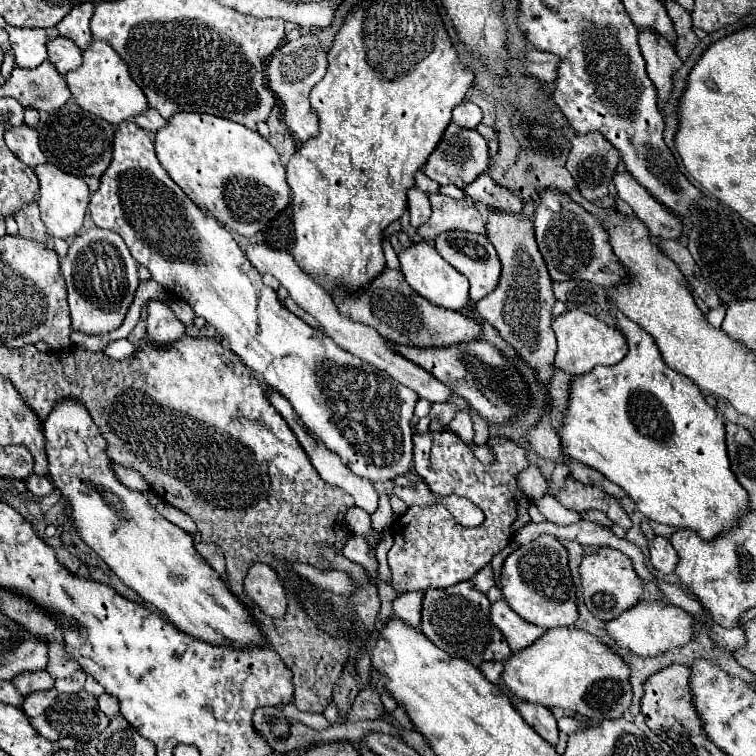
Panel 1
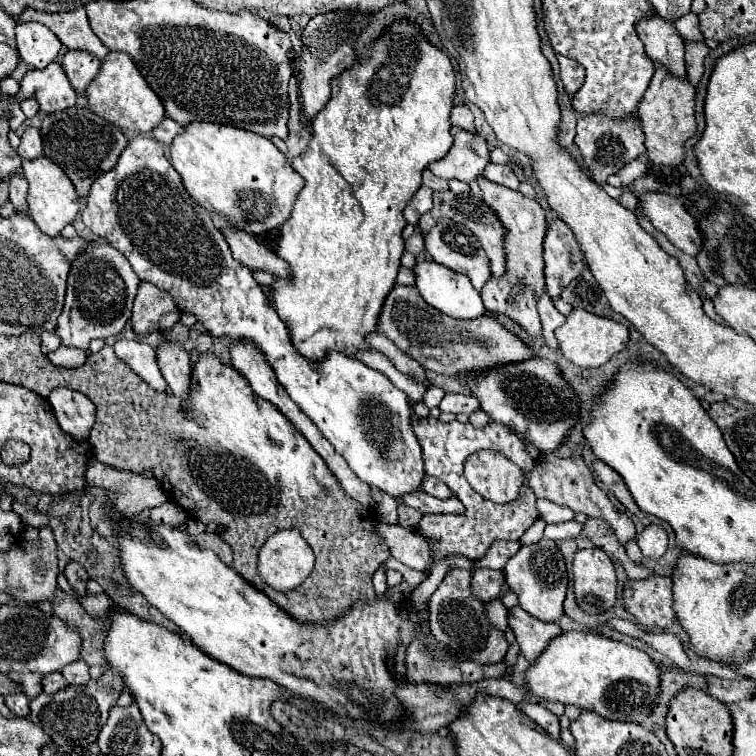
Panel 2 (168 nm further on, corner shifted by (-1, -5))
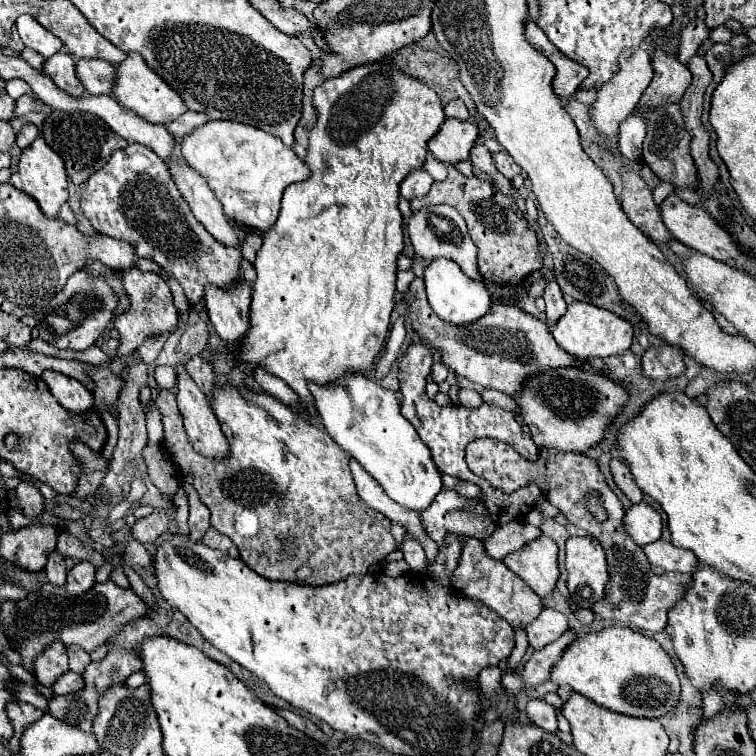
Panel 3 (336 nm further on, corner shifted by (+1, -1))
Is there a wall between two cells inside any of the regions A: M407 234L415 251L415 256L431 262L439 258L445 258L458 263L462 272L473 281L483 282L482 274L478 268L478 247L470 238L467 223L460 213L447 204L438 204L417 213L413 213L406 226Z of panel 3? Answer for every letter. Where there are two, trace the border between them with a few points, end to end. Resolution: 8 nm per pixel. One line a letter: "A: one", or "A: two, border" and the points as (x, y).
A: one

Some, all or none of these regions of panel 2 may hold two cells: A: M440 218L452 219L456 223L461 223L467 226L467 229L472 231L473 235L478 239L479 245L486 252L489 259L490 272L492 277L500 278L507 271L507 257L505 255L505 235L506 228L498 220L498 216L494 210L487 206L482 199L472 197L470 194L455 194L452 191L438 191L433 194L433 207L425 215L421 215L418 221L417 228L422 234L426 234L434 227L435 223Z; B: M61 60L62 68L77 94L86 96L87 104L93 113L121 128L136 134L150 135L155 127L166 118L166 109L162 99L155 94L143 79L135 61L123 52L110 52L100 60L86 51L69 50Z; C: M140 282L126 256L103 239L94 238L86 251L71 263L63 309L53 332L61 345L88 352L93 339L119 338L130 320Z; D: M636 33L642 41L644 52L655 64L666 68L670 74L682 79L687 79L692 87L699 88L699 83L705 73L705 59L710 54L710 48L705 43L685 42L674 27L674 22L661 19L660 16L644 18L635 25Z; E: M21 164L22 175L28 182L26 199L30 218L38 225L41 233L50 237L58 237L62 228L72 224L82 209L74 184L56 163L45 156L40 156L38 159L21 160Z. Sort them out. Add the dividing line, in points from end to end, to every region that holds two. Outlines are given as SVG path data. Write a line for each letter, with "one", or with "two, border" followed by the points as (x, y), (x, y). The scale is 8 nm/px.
A: one
B: two, border (102, 60), (99, 70), (86, 87), (86, 95)
C: one
D: two, border (685, 42), (684, 64), (687, 78)
E: one

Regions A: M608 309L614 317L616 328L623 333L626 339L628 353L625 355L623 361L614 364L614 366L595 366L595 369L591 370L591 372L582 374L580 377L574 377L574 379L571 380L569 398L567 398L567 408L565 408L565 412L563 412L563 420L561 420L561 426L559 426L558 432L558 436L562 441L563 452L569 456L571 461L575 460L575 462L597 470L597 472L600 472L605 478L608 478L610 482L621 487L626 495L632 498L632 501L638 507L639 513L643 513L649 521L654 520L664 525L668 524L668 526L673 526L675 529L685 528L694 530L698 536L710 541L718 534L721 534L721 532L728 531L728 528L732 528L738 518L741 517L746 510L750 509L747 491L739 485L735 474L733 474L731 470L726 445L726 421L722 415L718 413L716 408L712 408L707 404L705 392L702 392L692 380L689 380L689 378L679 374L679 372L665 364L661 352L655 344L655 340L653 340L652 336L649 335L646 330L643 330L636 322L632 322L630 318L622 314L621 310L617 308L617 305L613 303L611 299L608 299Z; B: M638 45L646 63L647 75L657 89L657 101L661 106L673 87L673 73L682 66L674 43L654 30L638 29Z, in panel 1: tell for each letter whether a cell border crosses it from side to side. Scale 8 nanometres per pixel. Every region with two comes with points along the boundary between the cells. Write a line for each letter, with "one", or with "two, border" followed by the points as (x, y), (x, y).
A: one
B: one

